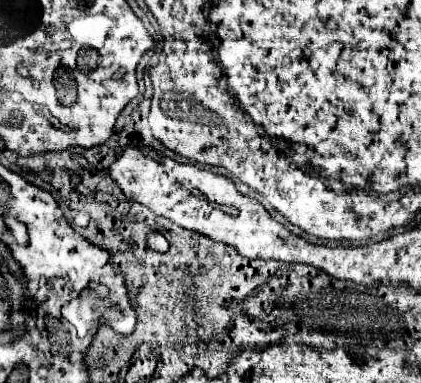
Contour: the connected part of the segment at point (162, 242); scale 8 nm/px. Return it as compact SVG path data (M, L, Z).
M150 232L148 234L148 246L156 252L168 252L168 240L160 232Z

